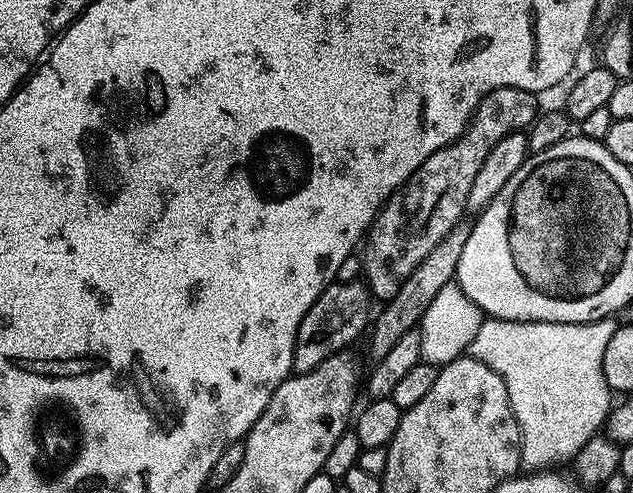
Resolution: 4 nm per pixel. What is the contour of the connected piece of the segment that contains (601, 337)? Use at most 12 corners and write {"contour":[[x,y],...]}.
{"contour":[[484,319],[469,355],[497,371],[528,474],[606,426],[605,347],[589,323]]}

